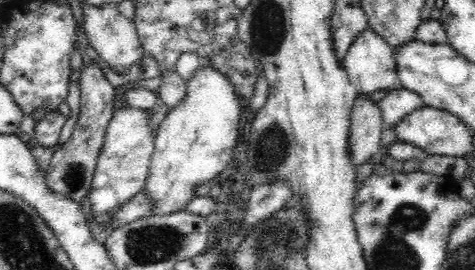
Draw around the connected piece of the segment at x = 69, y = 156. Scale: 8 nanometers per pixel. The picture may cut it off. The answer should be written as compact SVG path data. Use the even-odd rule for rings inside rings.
M91 61L82 67L78 84L80 89L80 113L76 126L68 141L62 144L53 154L49 169L45 175L46 186L57 195L65 195L80 203L90 190L92 176L94 176L94 166L98 152L102 148L104 140L104 130L115 110L117 99L115 87L108 82L108 79L101 71L100 67Z

